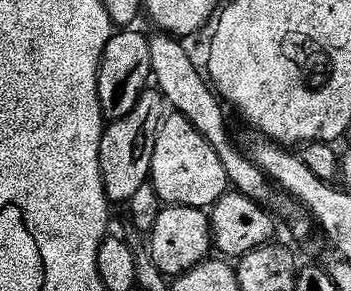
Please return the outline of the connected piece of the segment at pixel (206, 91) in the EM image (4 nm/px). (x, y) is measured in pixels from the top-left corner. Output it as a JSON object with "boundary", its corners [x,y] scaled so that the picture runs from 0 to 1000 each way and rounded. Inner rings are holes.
{"boundary":[[[450,110],[425,127],[433,268],[447,306],[464,326],[476,361],[507,392],[519,392],[575,460],[581,481],[621,529],[644,584],[652,636],[681,667],[707,674],[721,694],[761,704],[781,663],[778,636],[758,598],[721,553],[701,540],[698,519],[667,502],[650,460],[644,371],[621,337],[610,302],[570,254],[527,158],[493,120]],[[444,120],[444,124],[442,124]],[[447,282],[447,285],[444,285]]]}

